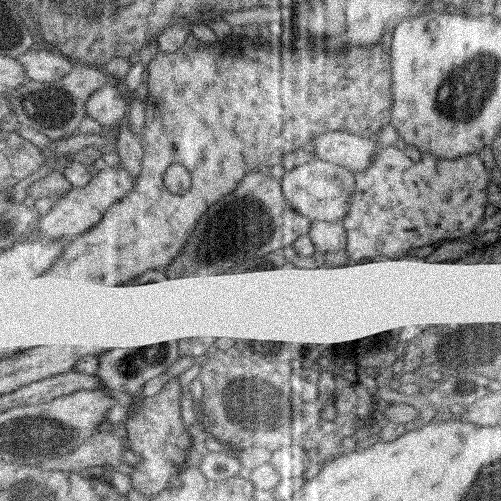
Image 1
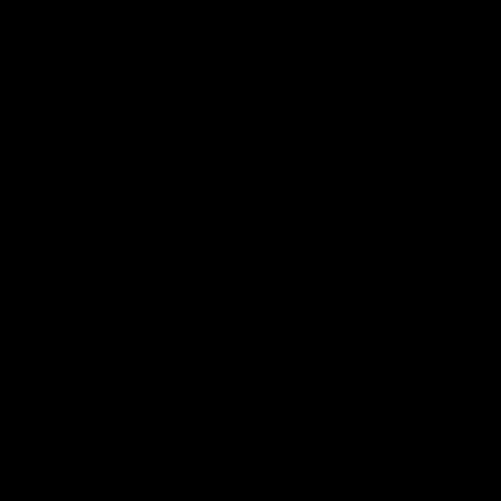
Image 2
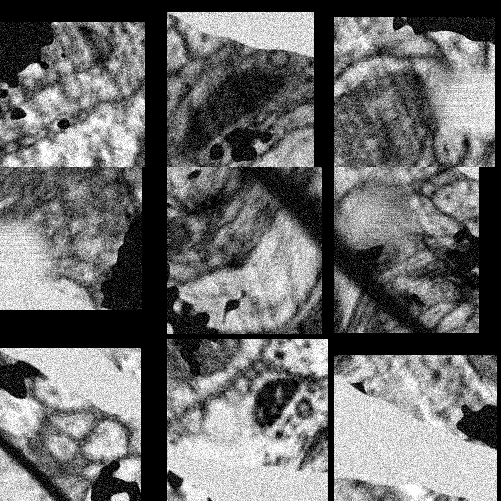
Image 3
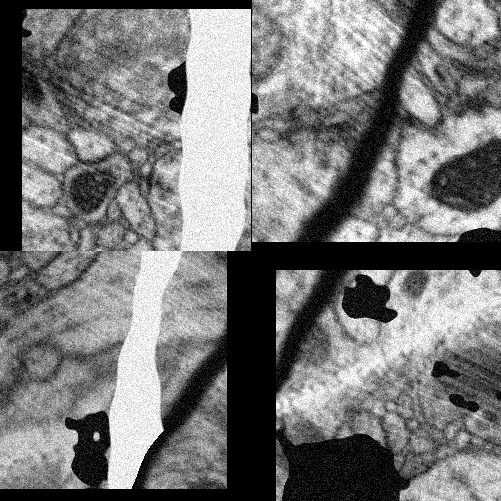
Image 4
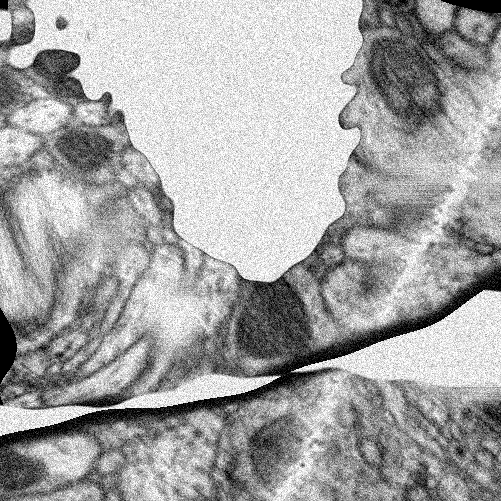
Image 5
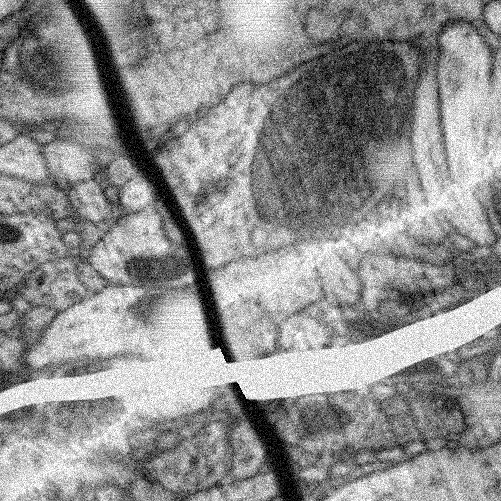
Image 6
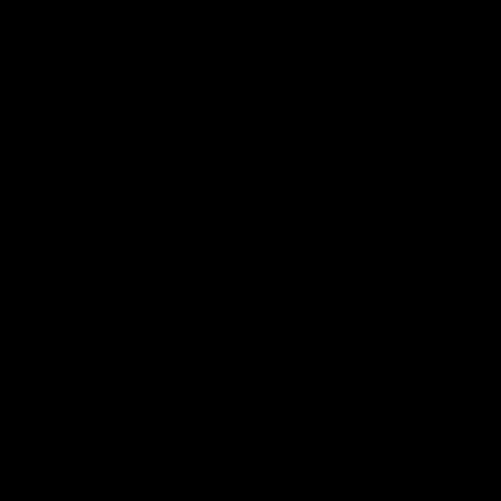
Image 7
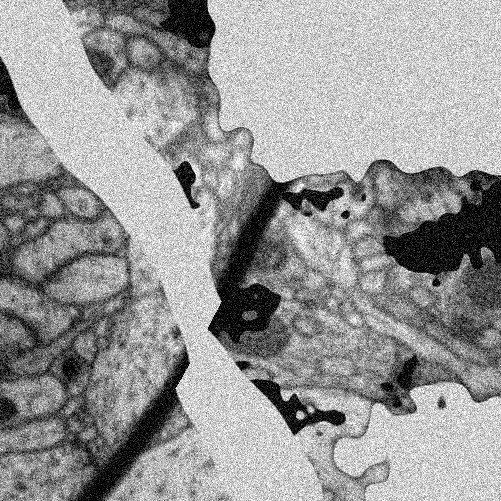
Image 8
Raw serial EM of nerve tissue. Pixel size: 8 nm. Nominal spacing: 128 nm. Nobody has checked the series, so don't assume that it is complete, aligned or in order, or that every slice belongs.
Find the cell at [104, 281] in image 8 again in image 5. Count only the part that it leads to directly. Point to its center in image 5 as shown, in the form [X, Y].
[113, 379]

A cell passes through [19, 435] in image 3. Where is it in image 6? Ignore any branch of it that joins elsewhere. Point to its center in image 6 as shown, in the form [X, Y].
[71, 164]

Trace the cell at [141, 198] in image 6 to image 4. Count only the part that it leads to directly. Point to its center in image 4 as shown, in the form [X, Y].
[134, 207]

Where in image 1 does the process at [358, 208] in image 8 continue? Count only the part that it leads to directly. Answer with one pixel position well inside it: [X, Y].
[325, 237]

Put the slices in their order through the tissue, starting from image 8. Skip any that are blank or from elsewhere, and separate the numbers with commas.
8, 5, 1, 4, 3, 6

